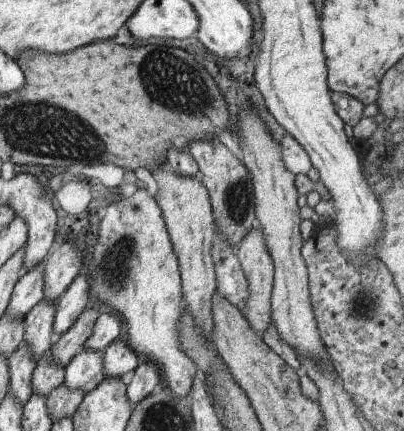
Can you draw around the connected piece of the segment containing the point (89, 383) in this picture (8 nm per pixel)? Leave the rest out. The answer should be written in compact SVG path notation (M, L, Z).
M82 348L65 368L65 387L81 389L85 394L97 387L105 377L103 373L104 351Z

